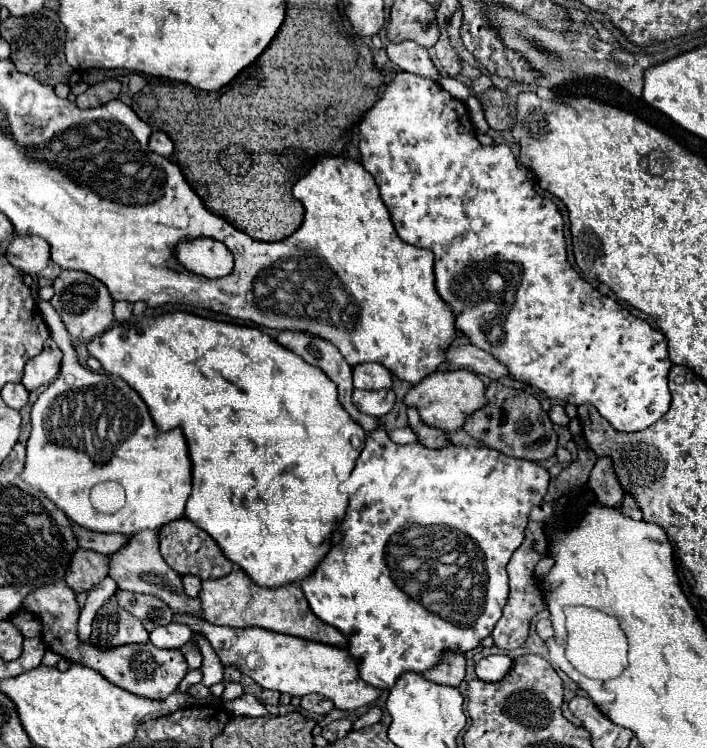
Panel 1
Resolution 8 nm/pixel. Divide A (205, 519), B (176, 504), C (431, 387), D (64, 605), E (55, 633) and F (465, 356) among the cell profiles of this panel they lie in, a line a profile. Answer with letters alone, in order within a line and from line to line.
A
B
C
D E
F

